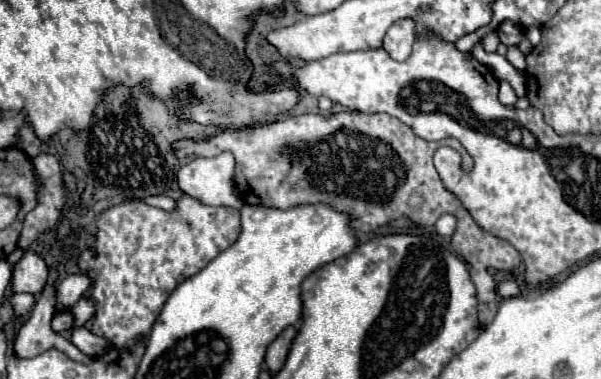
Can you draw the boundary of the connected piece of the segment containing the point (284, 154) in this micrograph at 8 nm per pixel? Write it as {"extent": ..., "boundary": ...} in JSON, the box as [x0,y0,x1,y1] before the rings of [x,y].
{"extent":[174,111,520,275],"boundary":[[[344,111],[344,113],[334,113],[334,115],[298,115],[298,117],[288,117],[288,119],[282,119],[276,123],[264,123],[264,125],[254,123],[252,127],[244,131],[232,131],[232,129],[218,131],[210,141],[190,141],[190,139],[178,141],[174,145],[174,151],[176,155],[184,155],[184,157],[192,157],[192,155],[214,157],[220,151],[232,151],[236,157],[236,183],[242,189],[242,181],[246,181],[250,191],[258,197],[262,205],[290,209],[296,205],[306,205],[306,203],[328,203],[336,211],[356,215],[352,221],[352,227],[366,231],[366,233],[394,219],[400,219],[402,215],[410,217],[412,209],[408,207],[408,197],[410,193],[420,193],[424,195],[424,205],[420,209],[420,223],[428,225],[430,219],[434,223],[444,213],[454,215],[458,219],[458,227],[452,235],[452,249],[458,253],[458,257],[462,257],[472,269],[494,267],[502,275],[508,275],[512,269],[520,265],[520,253],[508,241],[502,241],[494,235],[488,235],[486,231],[480,231],[480,227],[472,223],[472,217],[468,215],[468,211],[464,211],[464,207],[456,203],[456,197],[444,191],[442,181],[432,165],[432,155],[442,145],[450,145],[462,155],[462,169],[466,171],[472,169],[472,157],[468,155],[468,151],[464,151],[464,147],[456,139],[448,137],[448,139],[442,139],[440,143],[424,141],[418,135],[414,135],[414,131],[396,117],[390,117],[386,113],[366,115],[358,111]]]}

